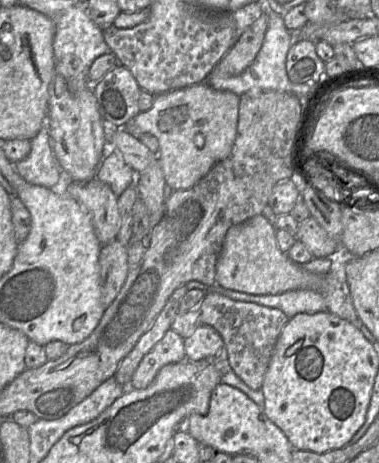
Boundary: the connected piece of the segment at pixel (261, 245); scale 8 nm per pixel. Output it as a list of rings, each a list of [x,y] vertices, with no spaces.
[[[262,214],[233,225],[225,236],[217,260],[216,285],[252,295],[276,295],[302,289],[320,292],[325,275],[305,270],[282,252],[276,240],[276,230]]]

